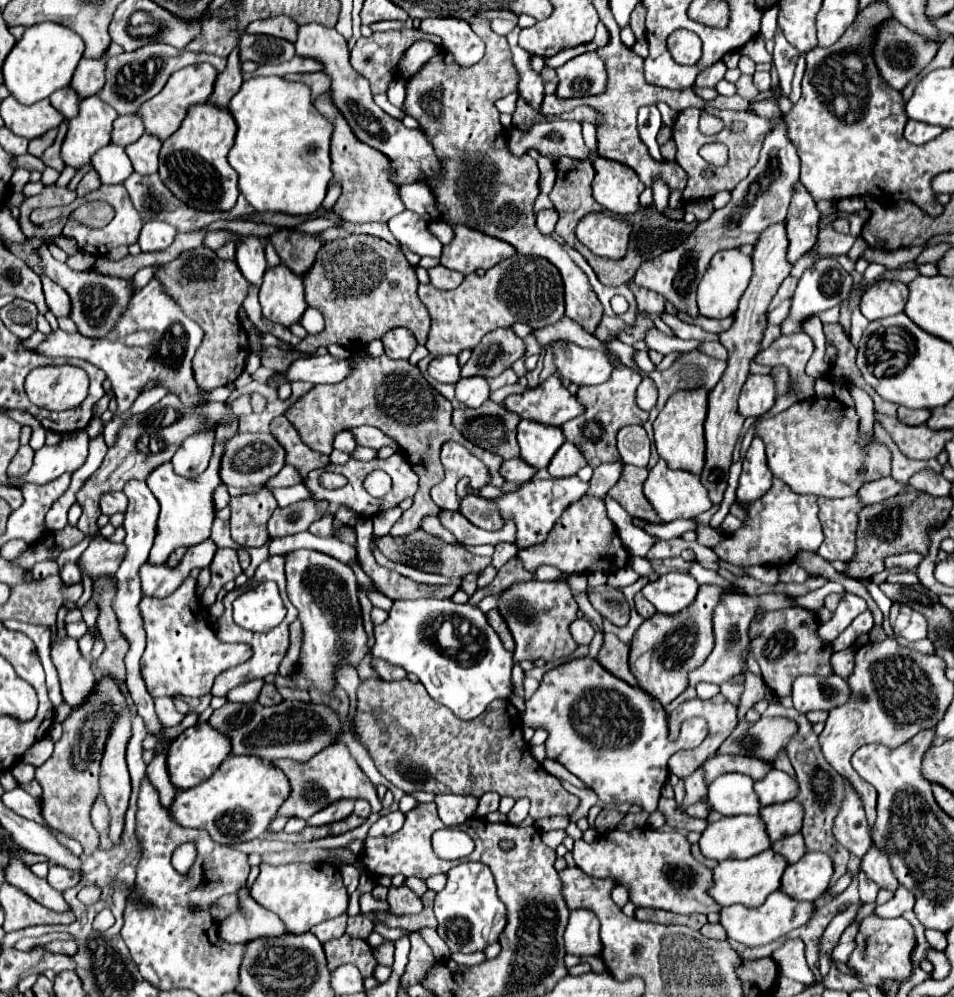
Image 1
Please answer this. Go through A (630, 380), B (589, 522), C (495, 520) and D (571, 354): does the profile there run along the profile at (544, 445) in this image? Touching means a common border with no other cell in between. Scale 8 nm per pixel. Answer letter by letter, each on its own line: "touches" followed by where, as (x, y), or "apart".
A: touches (563, 433)
B: apart
C: apart
D: apart

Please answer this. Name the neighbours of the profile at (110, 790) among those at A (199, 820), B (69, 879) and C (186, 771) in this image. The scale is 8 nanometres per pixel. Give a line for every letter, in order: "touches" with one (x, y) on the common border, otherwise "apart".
A: apart
B: apart
C: apart

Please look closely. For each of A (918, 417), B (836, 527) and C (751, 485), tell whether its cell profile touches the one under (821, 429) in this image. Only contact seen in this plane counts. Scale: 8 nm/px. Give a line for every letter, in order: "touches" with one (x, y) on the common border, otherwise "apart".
A: apart
B: touches (837, 497)
C: touches (765, 454)

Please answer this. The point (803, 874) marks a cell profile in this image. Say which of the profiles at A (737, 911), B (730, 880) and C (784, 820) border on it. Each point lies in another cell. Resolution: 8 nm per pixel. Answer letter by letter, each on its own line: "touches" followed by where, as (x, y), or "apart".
A: touches (793, 897)
B: touches (782, 876)
C: apart

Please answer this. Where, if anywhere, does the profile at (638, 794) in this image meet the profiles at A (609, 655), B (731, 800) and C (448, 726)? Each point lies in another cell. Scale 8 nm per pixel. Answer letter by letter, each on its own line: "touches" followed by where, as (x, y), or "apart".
A: touches (615, 675)
B: apart
C: touches (521, 720)

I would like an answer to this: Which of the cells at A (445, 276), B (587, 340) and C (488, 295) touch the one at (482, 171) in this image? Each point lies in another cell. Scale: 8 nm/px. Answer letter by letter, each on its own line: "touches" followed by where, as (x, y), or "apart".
A: apart
B: touches (578, 323)
C: touches (557, 270)

